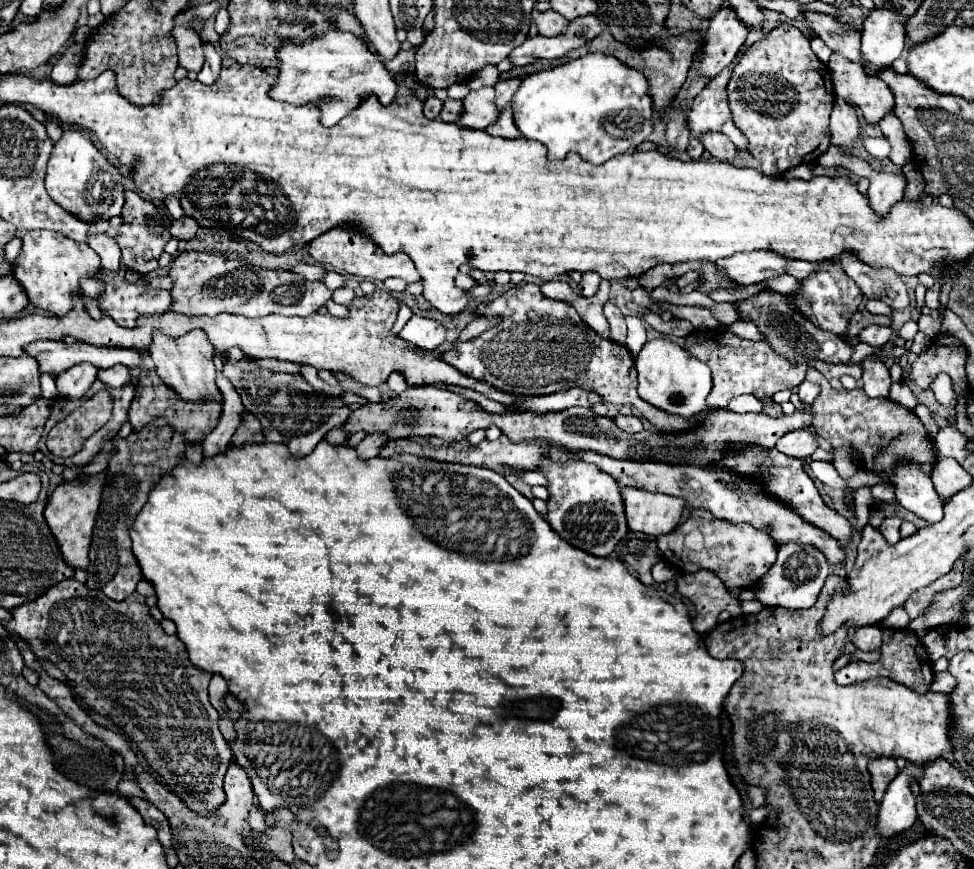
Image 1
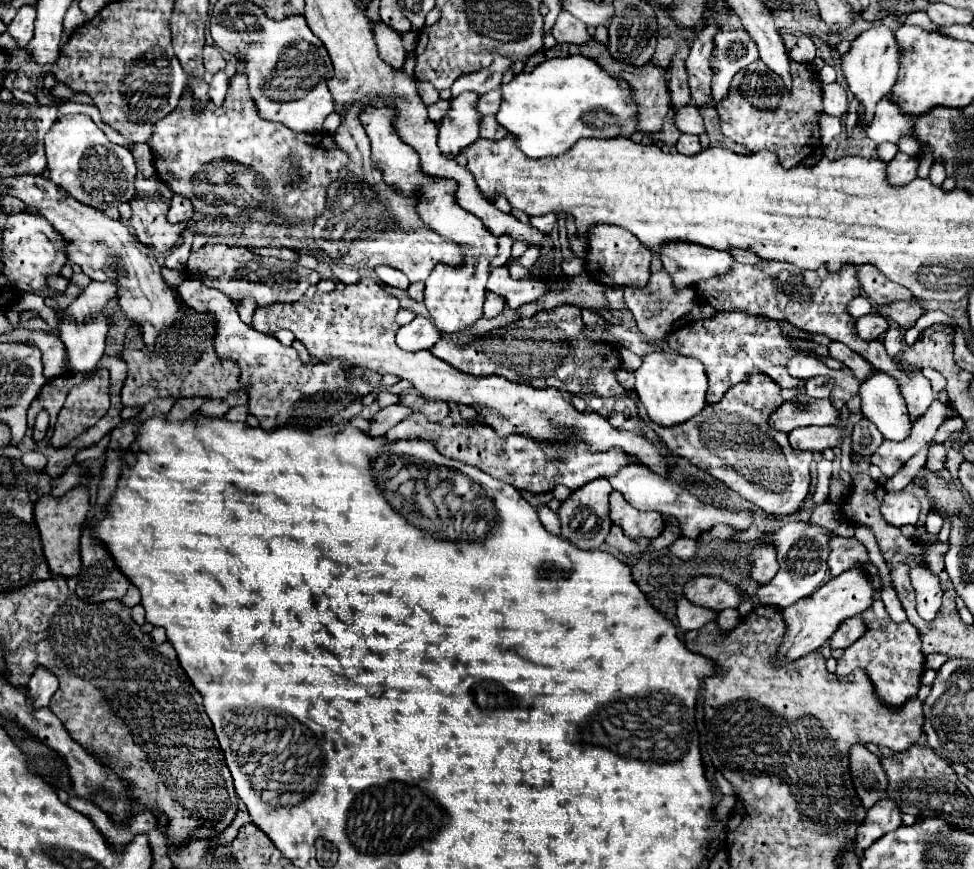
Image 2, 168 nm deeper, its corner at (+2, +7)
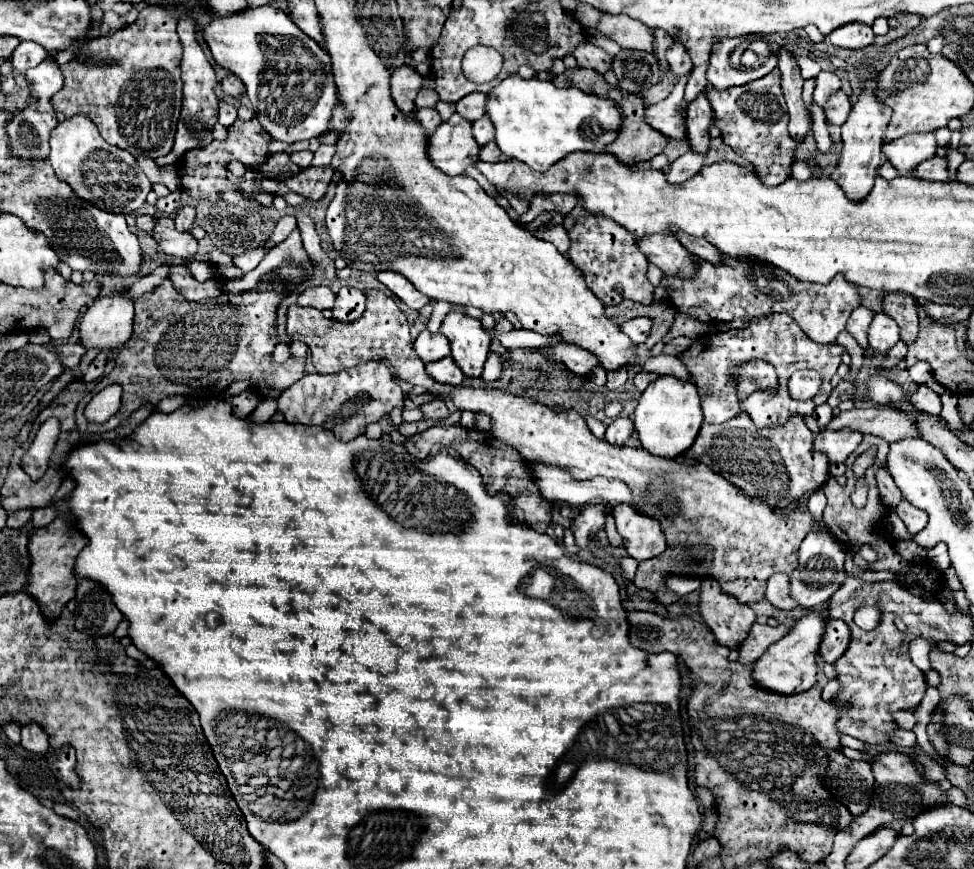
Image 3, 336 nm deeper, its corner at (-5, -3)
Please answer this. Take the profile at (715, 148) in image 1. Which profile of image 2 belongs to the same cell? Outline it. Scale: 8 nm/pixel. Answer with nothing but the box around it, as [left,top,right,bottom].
[674,104,706,136]

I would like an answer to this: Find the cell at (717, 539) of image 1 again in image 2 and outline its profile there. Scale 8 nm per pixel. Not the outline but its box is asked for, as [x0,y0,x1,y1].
[748,544,778,584]

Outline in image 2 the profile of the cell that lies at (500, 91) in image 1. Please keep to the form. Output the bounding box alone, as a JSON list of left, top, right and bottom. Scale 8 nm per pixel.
[478,88,502,116]

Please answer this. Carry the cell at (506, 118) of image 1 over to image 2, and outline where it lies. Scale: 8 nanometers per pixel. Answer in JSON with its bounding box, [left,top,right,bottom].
[480,116,508,138]

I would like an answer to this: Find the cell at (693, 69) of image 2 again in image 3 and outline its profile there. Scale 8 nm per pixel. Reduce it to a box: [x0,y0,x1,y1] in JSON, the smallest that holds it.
[687,92,713,152]

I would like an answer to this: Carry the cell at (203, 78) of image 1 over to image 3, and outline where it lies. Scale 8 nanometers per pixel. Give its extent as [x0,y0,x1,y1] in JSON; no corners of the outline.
[219,102,237,128]

